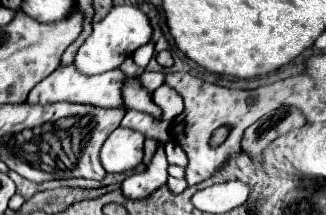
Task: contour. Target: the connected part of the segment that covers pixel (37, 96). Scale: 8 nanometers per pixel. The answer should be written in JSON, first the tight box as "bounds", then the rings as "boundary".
{"bounds":[27,66,131,108],"boundary":[[[63,66],[57,68],[55,72],[51,72],[51,76],[43,78],[31,92],[27,102],[79,102],[79,104],[91,104],[91,106],[99,106],[99,108],[125,108],[123,106],[123,80],[129,80],[131,76],[127,76],[125,72],[121,72],[119,68],[111,70],[111,72],[103,72],[103,74],[95,74],[95,76],[85,76],[79,74],[75,70],[75,66]]]}

